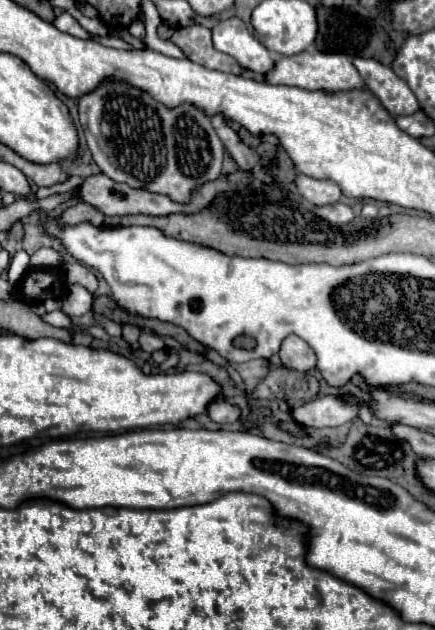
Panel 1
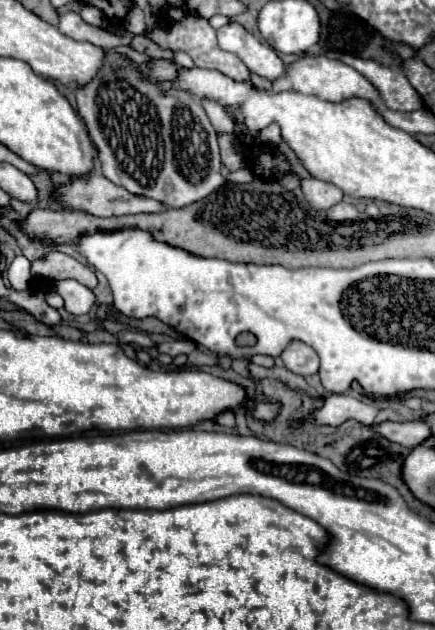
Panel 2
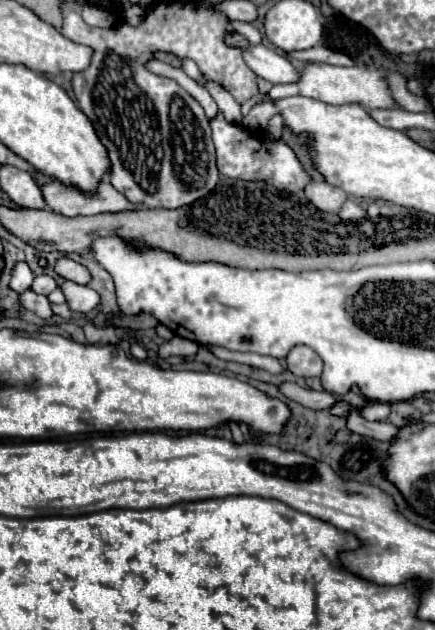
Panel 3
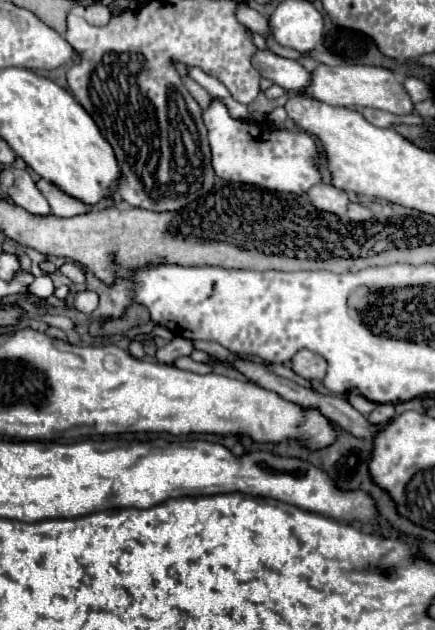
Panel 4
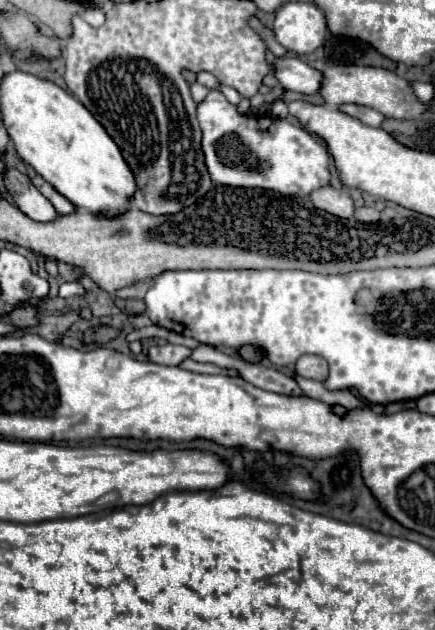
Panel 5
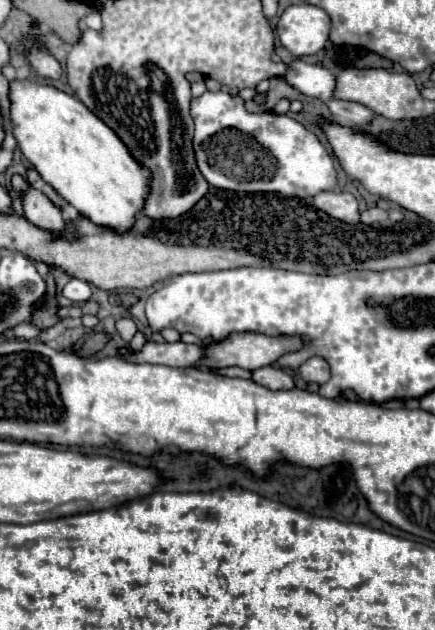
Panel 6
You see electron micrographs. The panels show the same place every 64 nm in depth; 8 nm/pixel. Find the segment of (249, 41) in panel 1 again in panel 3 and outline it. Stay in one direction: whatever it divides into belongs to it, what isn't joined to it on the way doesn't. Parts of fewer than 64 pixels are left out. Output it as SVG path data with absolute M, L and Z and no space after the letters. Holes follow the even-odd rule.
M232 32L226 42L230 46L240 46L244 52L244 60L246 64L264 80L272 82L272 84L292 84L296 80L300 80L300 72L292 66L292 62L274 52L272 48L260 44L260 46L252 46L244 36L240 36L238 32Z

